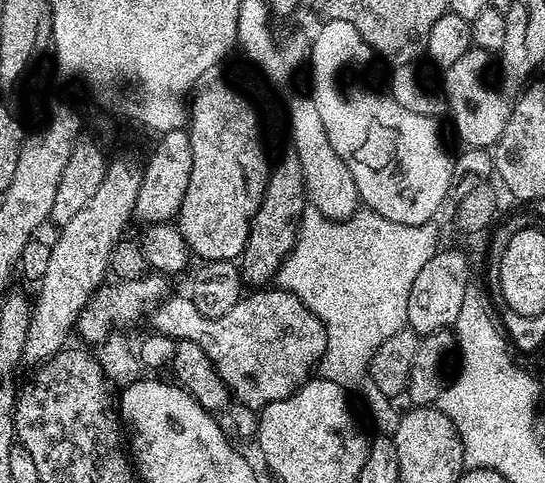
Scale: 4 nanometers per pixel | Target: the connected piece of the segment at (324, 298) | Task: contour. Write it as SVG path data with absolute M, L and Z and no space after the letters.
M309 207L301 216L293 250L285 256L275 278L276 288L295 294L323 323L327 343L325 354L319 362L320 376L339 383L346 390L354 389L361 393L374 423L385 435L392 434L399 420L399 413L398 410L393 410L394 402L383 395L383 391L379 391L379 387L375 387L375 383L369 378L369 364L383 339L391 339L395 331L406 328L407 295L411 295L411 283L415 283L427 259L431 259L439 251L435 226L433 221L422 225L395 223L391 219L383 219L383 215L368 207L358 208L356 213L344 219L327 217L319 210Z

